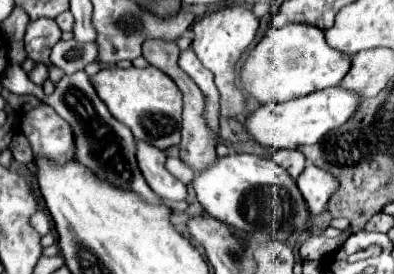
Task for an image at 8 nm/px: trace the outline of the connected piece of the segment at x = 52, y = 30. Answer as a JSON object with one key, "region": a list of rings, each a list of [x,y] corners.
{"region":[[[36,19],[28,23],[24,45],[26,45],[27,56],[34,59],[36,63],[44,63],[48,67],[48,79],[56,85],[58,79],[64,75],[56,65],[50,61],[52,47],[60,41],[60,27],[54,19]]]}

